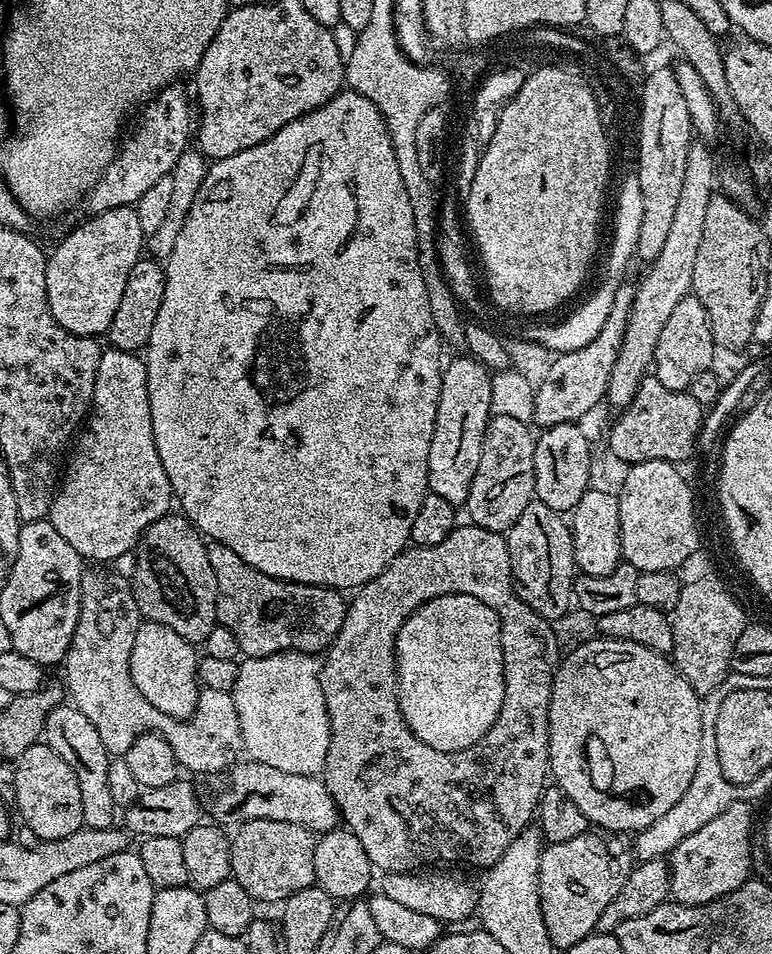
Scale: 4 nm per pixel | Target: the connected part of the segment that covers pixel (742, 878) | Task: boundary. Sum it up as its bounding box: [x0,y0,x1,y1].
[667,800,753,906]

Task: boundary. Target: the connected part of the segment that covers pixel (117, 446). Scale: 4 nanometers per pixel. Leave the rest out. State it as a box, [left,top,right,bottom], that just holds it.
[46,347,174,562]

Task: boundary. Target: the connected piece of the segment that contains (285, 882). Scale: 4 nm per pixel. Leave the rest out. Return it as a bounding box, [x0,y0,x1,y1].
[231,820,317,905]

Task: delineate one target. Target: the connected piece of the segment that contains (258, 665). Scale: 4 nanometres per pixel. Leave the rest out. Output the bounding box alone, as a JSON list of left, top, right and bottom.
[232,652,330,776]

